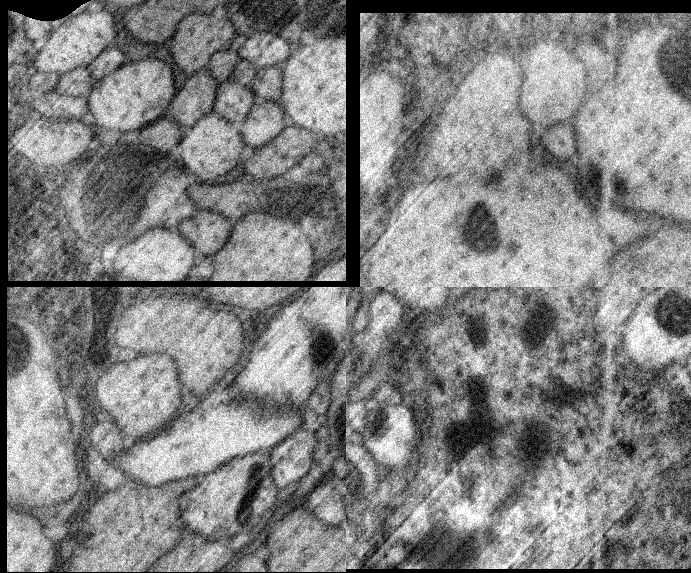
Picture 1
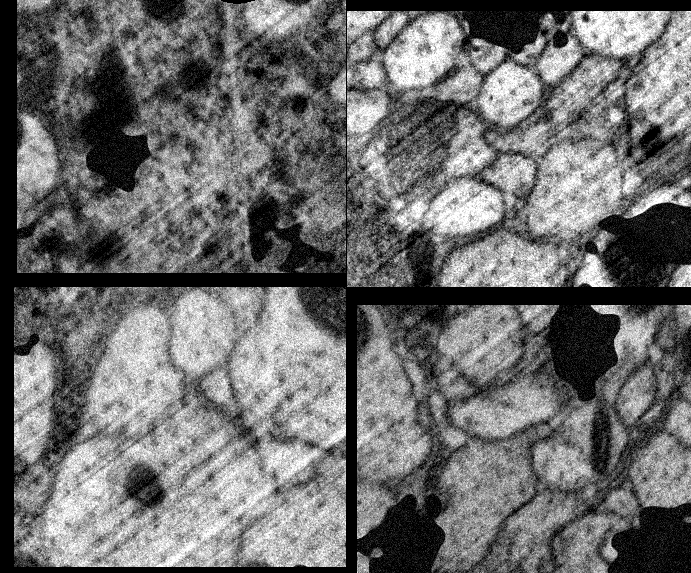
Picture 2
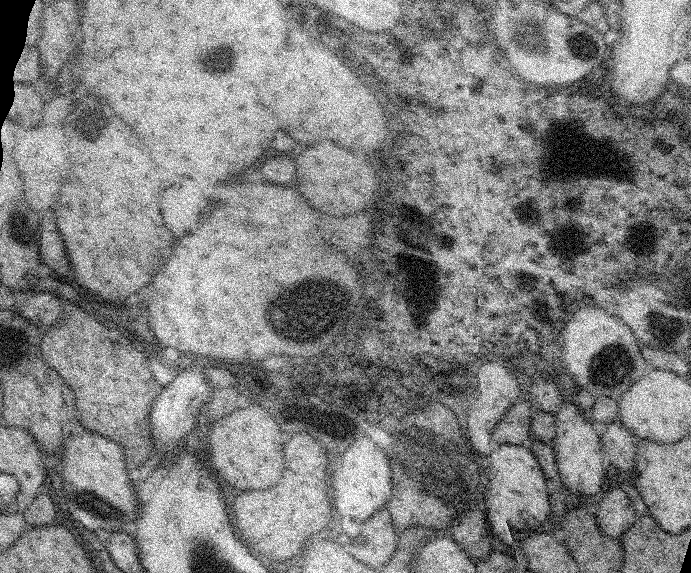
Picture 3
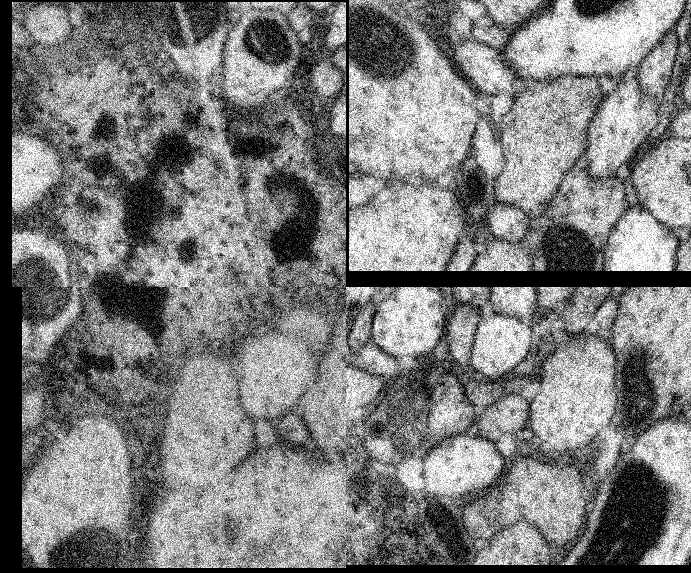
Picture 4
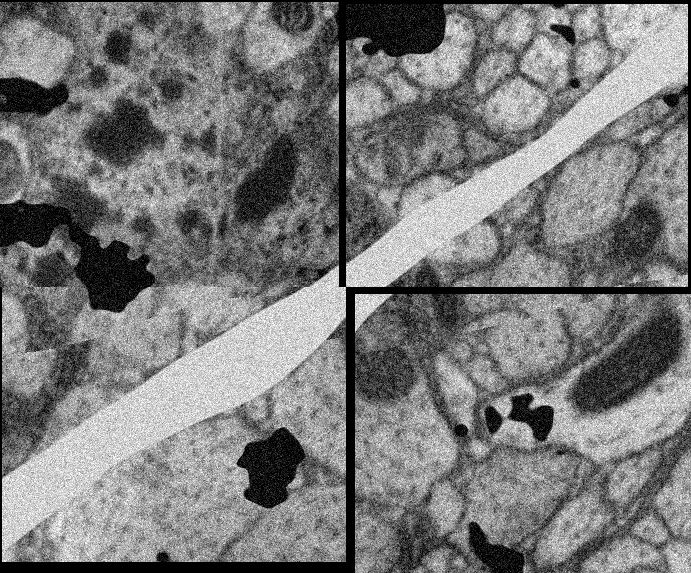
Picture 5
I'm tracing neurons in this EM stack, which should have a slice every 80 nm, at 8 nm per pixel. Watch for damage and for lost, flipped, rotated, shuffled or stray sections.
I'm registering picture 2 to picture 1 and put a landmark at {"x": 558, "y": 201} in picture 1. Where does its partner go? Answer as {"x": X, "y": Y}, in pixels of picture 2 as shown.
{"x": 219, "y": 444}

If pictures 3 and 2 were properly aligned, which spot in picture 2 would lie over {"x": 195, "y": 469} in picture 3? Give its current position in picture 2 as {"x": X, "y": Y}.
{"x": 525, "y": 373}

